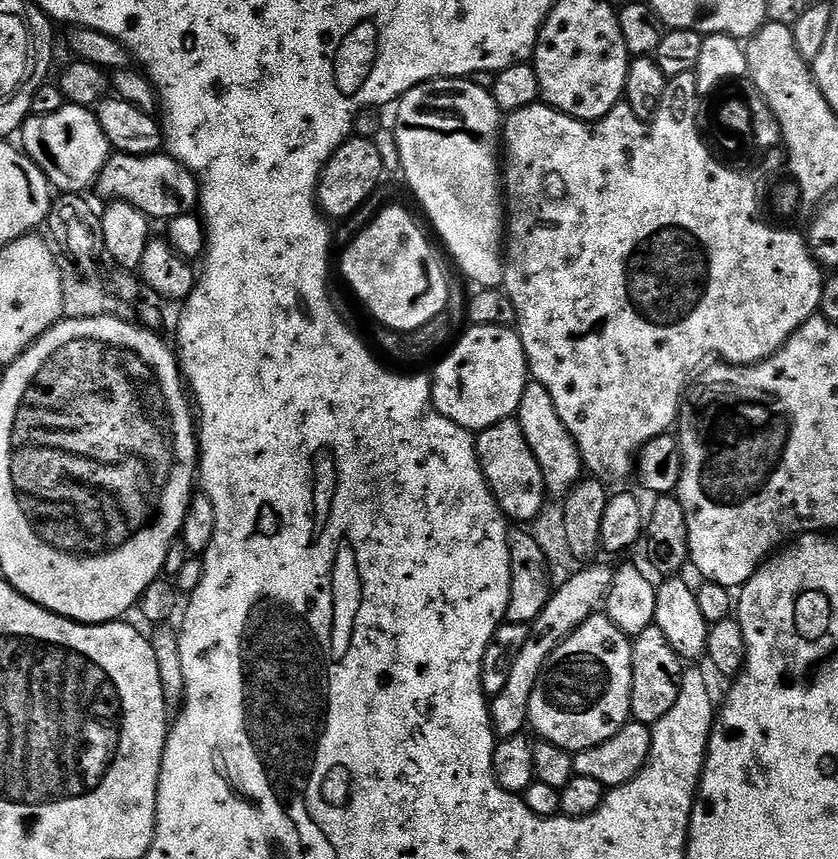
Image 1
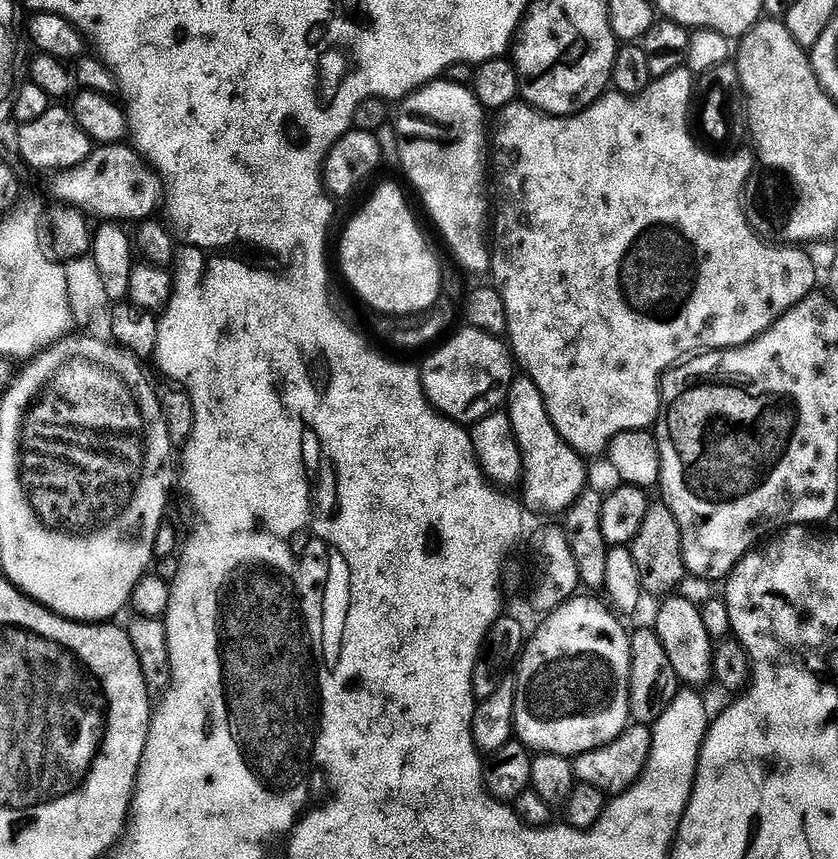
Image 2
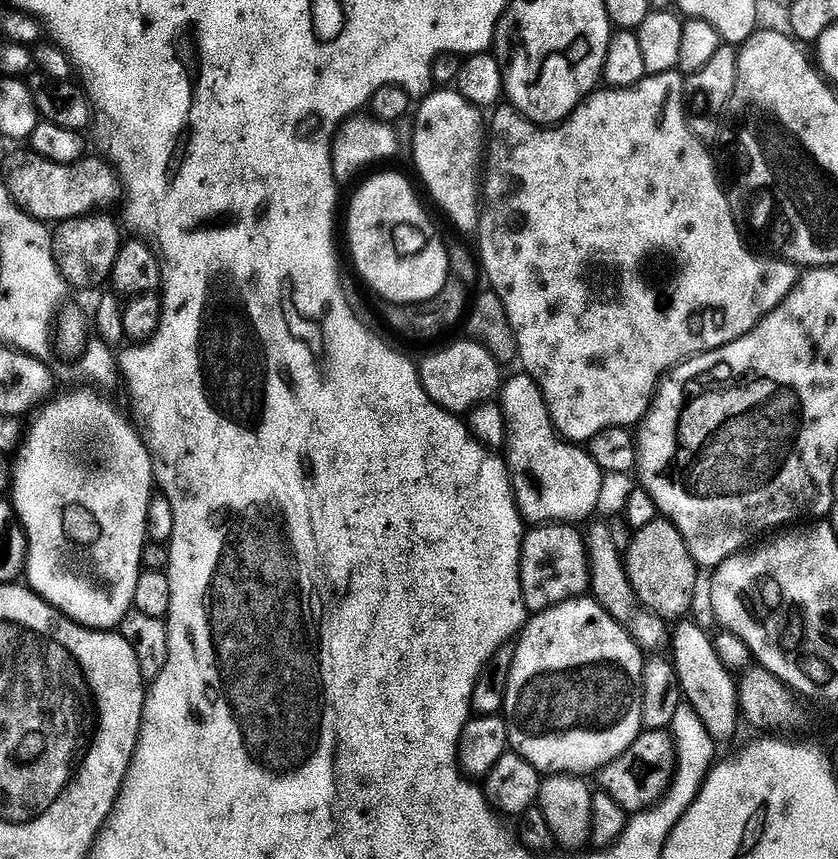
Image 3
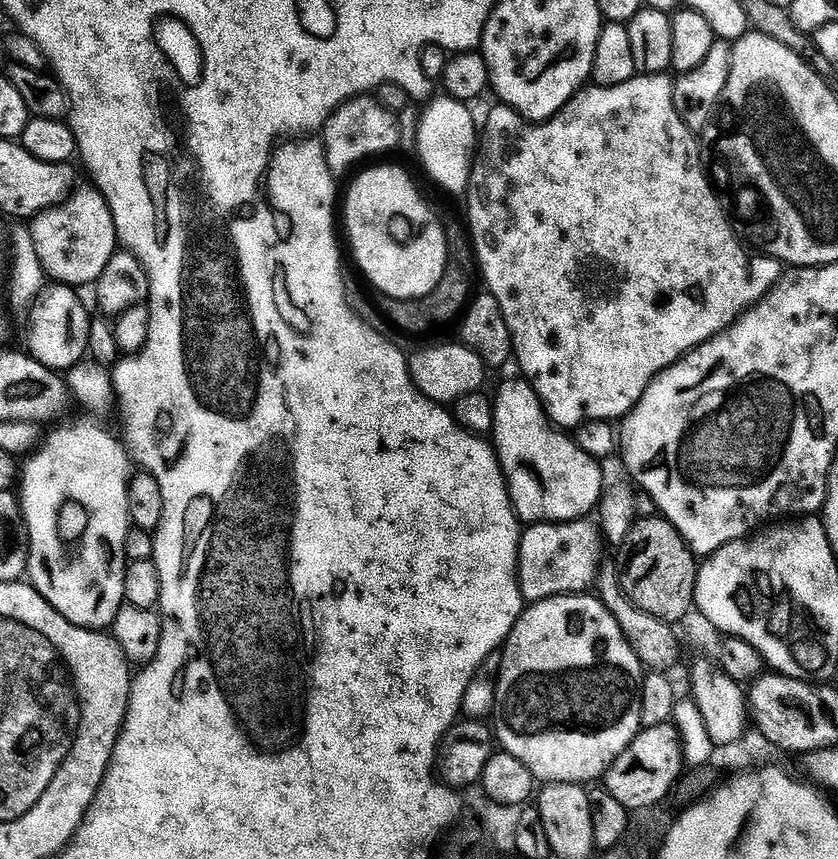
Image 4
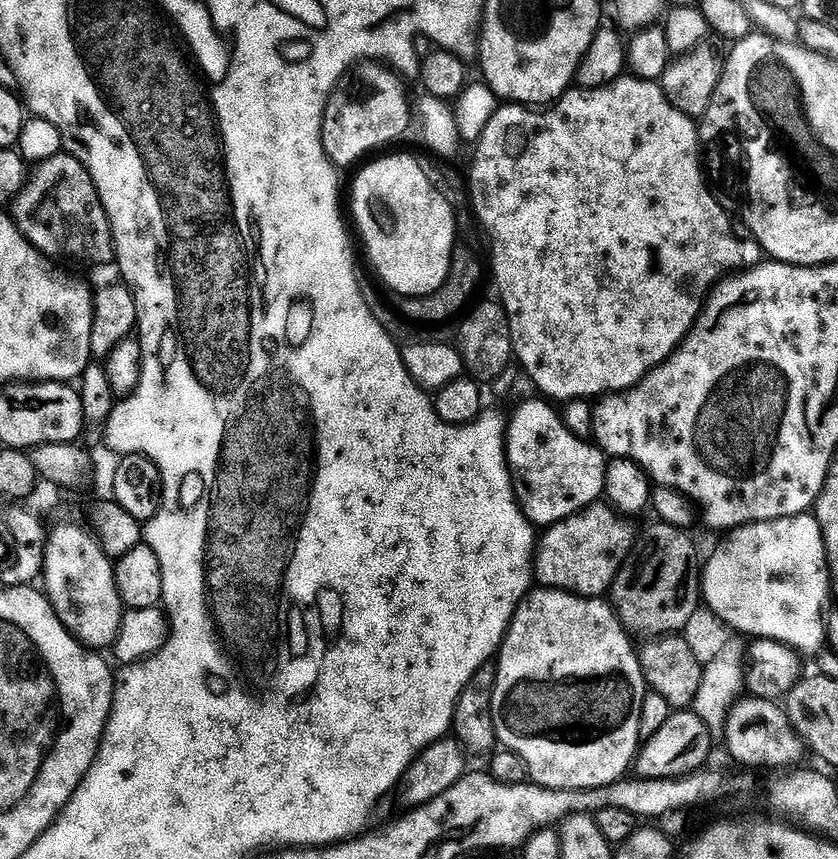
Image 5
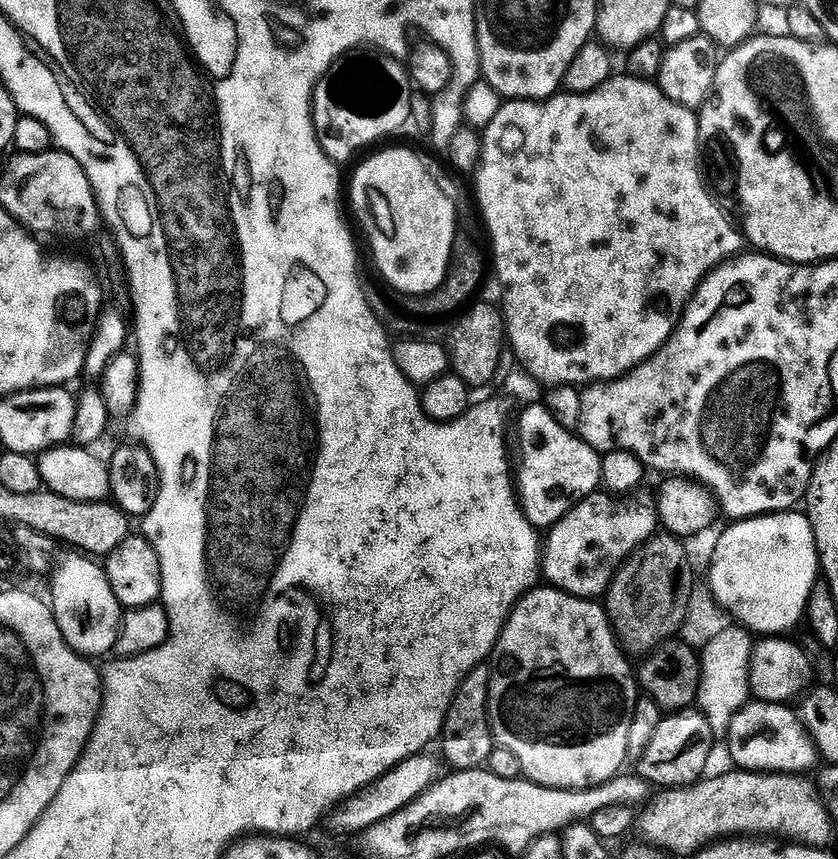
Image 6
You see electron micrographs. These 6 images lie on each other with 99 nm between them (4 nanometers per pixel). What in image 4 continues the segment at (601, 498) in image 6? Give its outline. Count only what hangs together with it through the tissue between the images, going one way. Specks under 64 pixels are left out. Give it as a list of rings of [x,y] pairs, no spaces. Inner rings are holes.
[[[581,518],[567,522],[545,522],[533,524],[523,529],[519,537],[520,546],[520,592],[525,601],[535,602],[549,600],[552,596],[567,596],[569,594],[584,594],[589,591],[592,583],[597,583],[596,575],[600,572],[600,555],[603,554],[605,545],[599,544],[602,540],[597,525],[591,524],[591,519]]]

